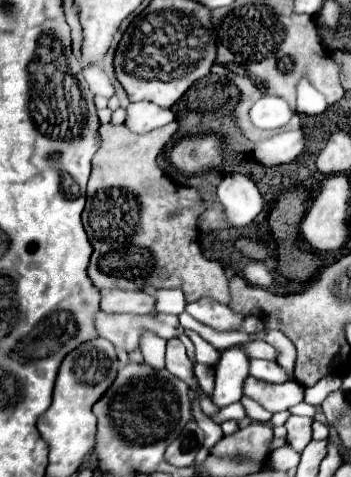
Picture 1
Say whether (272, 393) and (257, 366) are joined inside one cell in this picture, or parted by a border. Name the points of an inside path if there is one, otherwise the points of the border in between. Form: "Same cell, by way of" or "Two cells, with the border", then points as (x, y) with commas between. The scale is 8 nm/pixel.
Two cells, with the border (250, 376), (262, 381), (266, 381)

